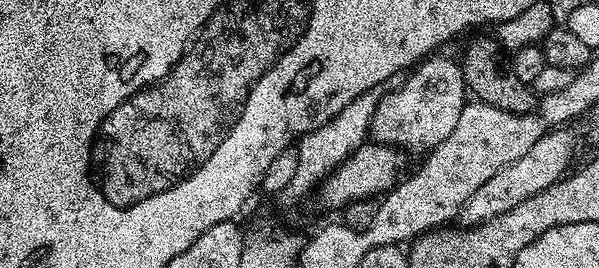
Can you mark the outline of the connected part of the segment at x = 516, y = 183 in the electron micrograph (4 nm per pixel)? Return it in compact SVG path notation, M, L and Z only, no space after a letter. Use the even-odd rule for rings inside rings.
M569 130L546 131L539 142L535 142L535 146L523 154L523 158L511 162L511 166L503 166L499 174L487 178L487 182L483 182L483 186L479 186L479 190L475 190L475 194L471 194L471 198L467 198L461 207L460 223L472 226L499 218L499 214L507 214L507 210L519 206L519 202L527 202L527 198L547 190L547 186L564 177L570 171L569 163L573 160L573 136L565 131Z

